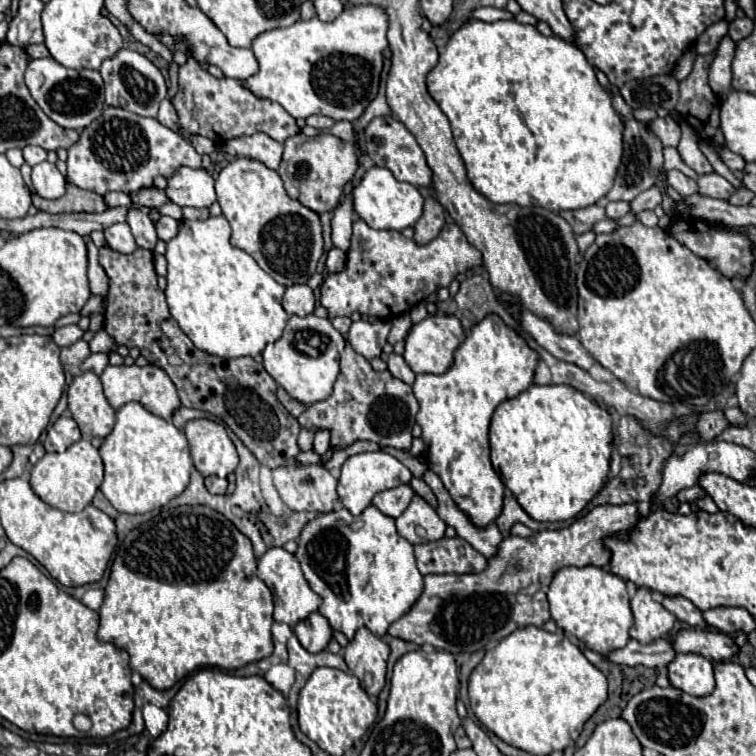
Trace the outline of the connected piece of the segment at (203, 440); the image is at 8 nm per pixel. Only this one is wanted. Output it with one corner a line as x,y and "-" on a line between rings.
201,418
201,420
191,420
185,426
185,436
189,440
191,446
191,458
195,468
203,474
203,476
219,476
219,478
227,478
239,464
239,456
237,450
231,442
231,438
227,436
227,430
223,424

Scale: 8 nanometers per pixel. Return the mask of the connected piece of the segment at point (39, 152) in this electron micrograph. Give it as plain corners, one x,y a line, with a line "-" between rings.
25,146
23,156
25,156
25,162
29,166
35,166
35,164
39,164
39,162
43,162
47,158
47,152
41,146

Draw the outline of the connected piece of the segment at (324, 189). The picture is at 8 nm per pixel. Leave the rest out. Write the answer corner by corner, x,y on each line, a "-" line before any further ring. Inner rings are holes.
299,132
297,136
291,136
285,140
283,160
277,172
283,178
285,190
291,198
299,200
309,210
323,214
339,206
343,186
353,180
357,166
359,166
357,152
351,142
343,142
329,132
321,132
313,138

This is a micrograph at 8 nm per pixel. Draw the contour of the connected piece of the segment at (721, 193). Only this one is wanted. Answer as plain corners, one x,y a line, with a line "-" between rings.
715,172
699,176
697,186
699,186
697,192
703,194
703,196
709,196
709,198
723,198
723,200
727,200
735,192
735,188
723,176
719,176

